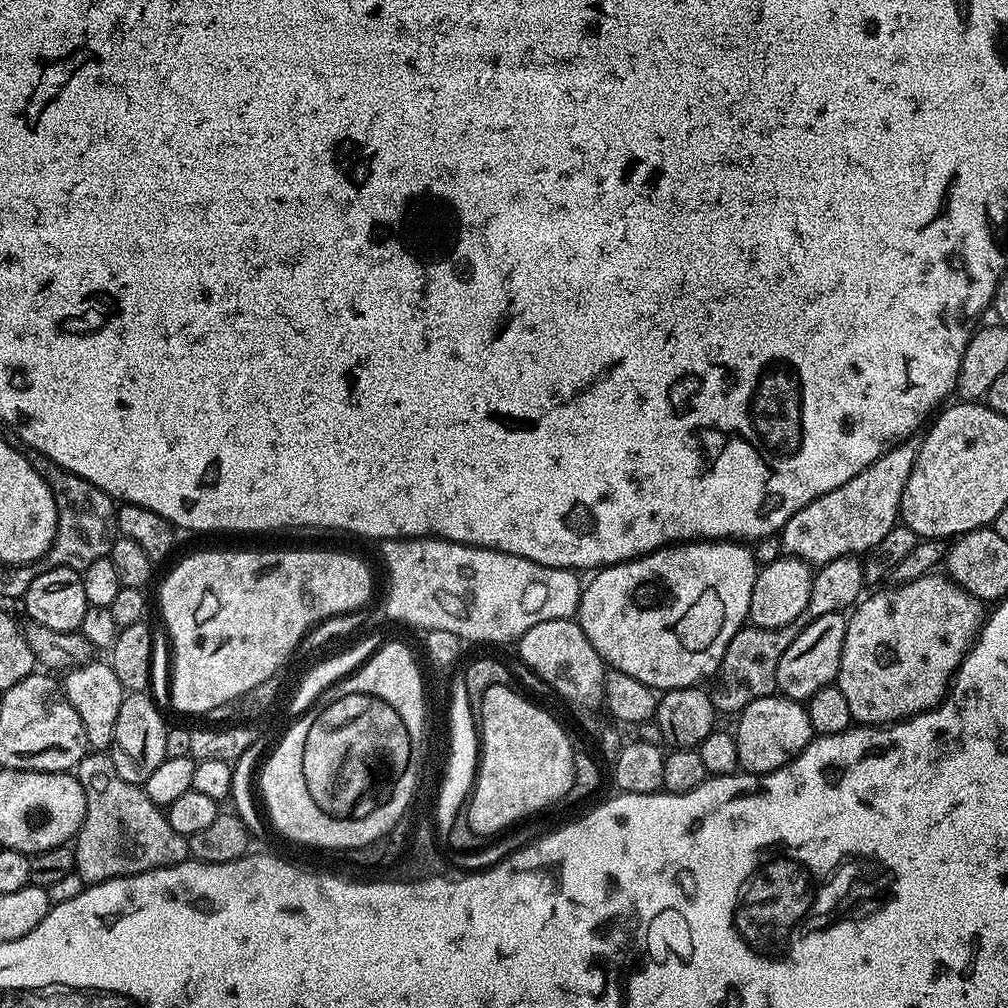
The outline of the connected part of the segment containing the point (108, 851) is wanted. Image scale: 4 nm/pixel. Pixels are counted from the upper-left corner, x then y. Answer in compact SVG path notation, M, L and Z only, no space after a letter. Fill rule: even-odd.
M100 750L89 751L74 769L74 775L84 787L86 814L74 837L76 870L85 885L100 884L103 880L113 880L119 876L133 876L139 872L149 872L155 868L174 868L189 859L188 842L170 826L161 805L150 802L150 798L138 784L126 782L118 770L114 770L111 755Z

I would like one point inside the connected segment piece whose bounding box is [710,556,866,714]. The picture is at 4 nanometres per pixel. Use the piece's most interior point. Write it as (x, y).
(747, 672)

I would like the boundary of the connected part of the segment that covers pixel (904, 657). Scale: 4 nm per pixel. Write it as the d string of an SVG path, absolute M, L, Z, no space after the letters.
M929 574L911 580L905 584L888 588L885 592L876 592L872 597L861 599L859 603L851 609L848 616L848 629L846 630L846 638L844 639L844 649L842 650L842 658L840 659L840 669L835 678L835 685L842 690L842 695L846 698L846 703L850 705L850 714L853 721L860 726L887 726L895 724L898 720L906 720L910 716L916 716L920 712L929 712L931 708L935 708L945 696L948 695L949 687L952 683L952 677L964 656L972 646L972 641L976 639L976 633L980 631L981 624L986 619L986 608L976 597L971 596L968 591L961 588L959 584L955 584L953 580L948 579L947 575Z

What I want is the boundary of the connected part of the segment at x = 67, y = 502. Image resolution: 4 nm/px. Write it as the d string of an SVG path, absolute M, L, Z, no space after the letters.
M55 466L49 467L46 479L52 488L57 514L62 514L62 532L56 532L58 554L47 554L46 560L53 568L74 568L83 570L90 562L98 562L98 558L108 556L115 539L115 511L117 501L113 500L98 486L86 482L86 478L78 478L73 472Z

